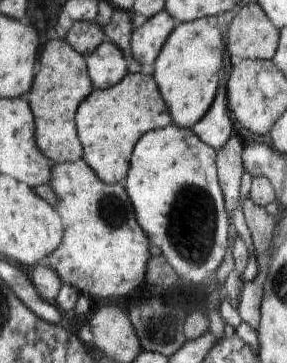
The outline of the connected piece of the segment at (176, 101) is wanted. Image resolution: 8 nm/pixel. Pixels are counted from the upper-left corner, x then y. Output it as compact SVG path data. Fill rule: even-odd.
M205 17L182 22L164 42L150 71L158 85L158 91L178 127L191 129L212 107L218 93L218 71L222 65L222 49L225 45L217 17Z

